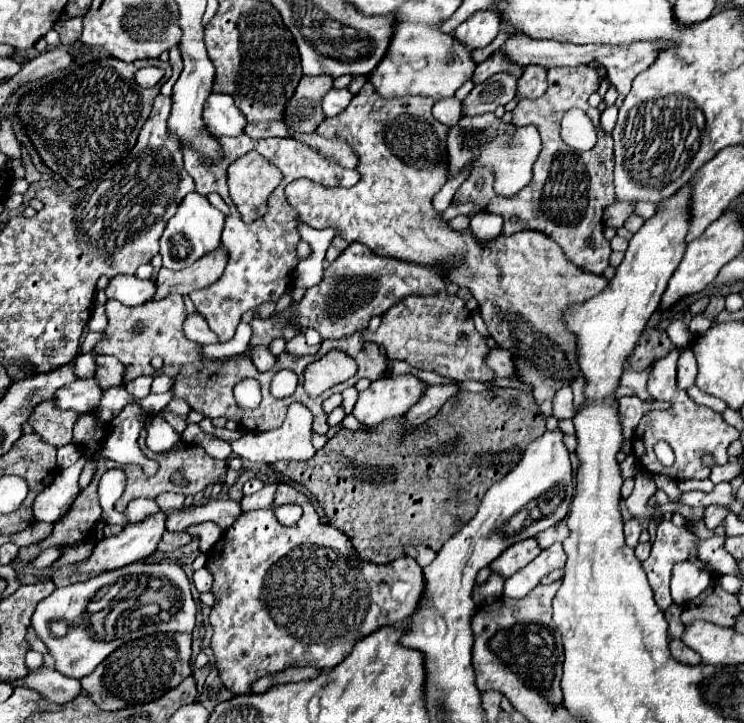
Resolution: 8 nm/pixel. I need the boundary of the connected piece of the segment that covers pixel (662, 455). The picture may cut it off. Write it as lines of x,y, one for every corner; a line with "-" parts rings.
660,441
654,446
654,452
658,460
664,465
669,466
673,464
675,460
674,453
671,447
665,442

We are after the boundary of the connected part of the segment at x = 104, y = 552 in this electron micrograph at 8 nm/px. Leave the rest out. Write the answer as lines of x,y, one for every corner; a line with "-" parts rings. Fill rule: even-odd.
159,511
159,513
147,517
145,521
137,523
137,525
127,525
119,535
113,535
113,537
97,541
97,545
91,551
91,555
87,559
75,563
75,567
77,567
79,573
97,575
97,573
103,573
103,571
115,571
115,569
121,569
125,565
137,563
137,561
141,561
141,559
145,559
145,557
155,553
157,543
161,541
163,533
165,533
165,515

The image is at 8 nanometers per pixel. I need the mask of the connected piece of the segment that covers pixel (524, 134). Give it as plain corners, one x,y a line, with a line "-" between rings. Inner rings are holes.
485,113
477,117
463,117
455,127
451,127
447,137
447,149
449,149
451,175
455,175
461,167
467,165
491,167
495,171
495,191
499,195
511,197
531,181
533,177
531,169
541,151
541,139
539,139
539,131
531,125
515,129
511,127
511,123
503,123
493,113
-
467,135
471,135
473,139
469,139
-
477,135
485,135
485,143
479,143

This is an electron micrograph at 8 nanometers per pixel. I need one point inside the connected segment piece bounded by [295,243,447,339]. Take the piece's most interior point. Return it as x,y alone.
360,284

